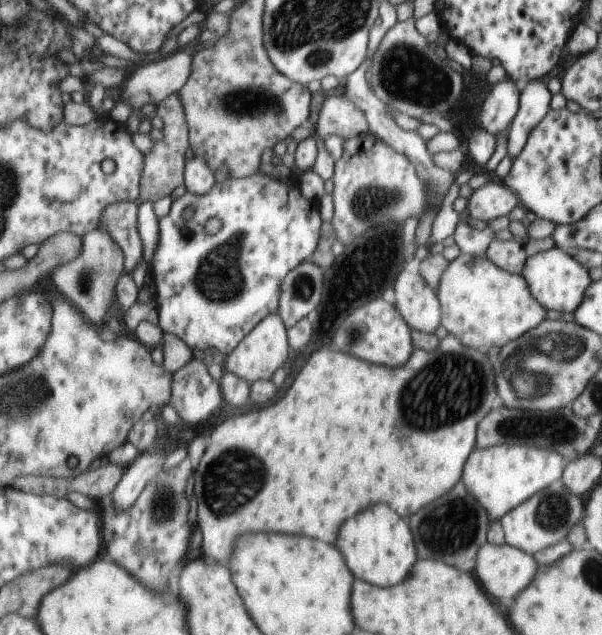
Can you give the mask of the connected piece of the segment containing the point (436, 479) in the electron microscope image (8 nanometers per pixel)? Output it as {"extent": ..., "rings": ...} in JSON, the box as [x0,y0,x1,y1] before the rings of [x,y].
{"extent":[194,333,496,564],"rings":[[[448,333],[438,342],[436,349],[430,352],[422,349],[414,350],[404,364],[400,368],[386,368],[386,366],[354,358],[354,355],[336,351],[334,348],[332,350],[320,348],[306,360],[306,364],[296,374],[292,384],[288,386],[288,390],[284,392],[284,396],[280,400],[268,404],[266,408],[257,407],[258,410],[251,408],[250,411],[245,410],[242,414],[236,414],[236,416],[220,422],[210,434],[210,446],[200,462],[200,468],[196,472],[196,486],[194,486],[198,506],[196,525],[203,532],[202,555],[210,561],[225,564],[236,547],[234,540],[238,538],[238,534],[248,534],[248,532],[280,532],[280,534],[300,532],[300,534],[314,536],[322,542],[332,544],[336,540],[336,532],[338,532],[340,524],[346,518],[352,518],[356,512],[360,512],[372,504],[388,504],[388,506],[394,506],[394,510],[398,510],[398,514],[408,516],[408,514],[414,514],[416,510],[424,508],[426,504],[430,504],[434,498],[448,492],[454,484],[460,481],[462,464],[466,462],[468,454],[475,446],[476,422],[482,416],[486,416],[486,412],[492,408],[492,400],[496,396],[494,374],[492,374],[490,362],[482,352],[472,350],[470,346],[466,348],[458,338]]]}

